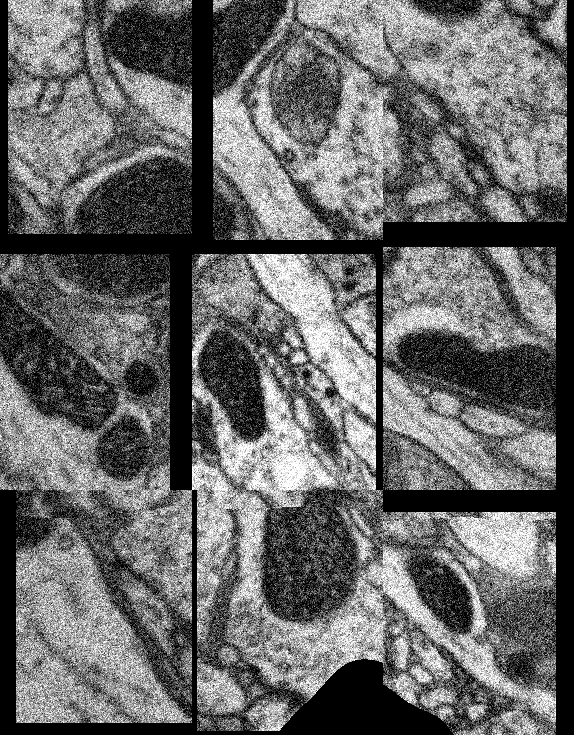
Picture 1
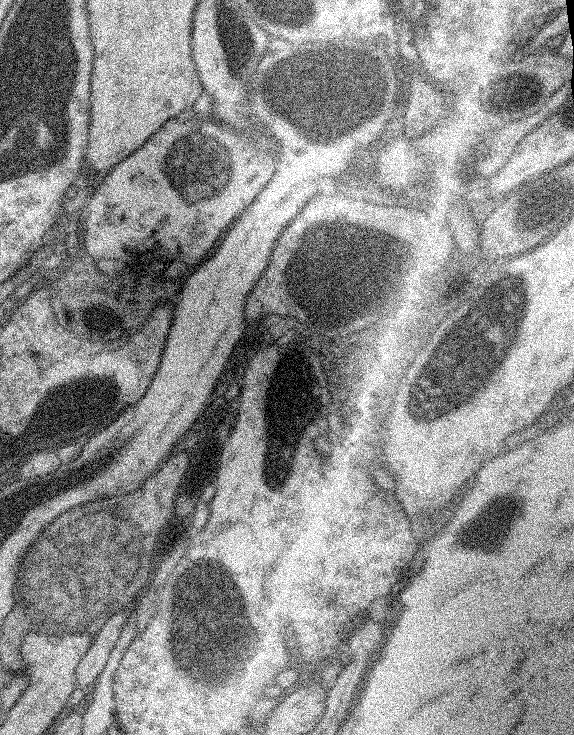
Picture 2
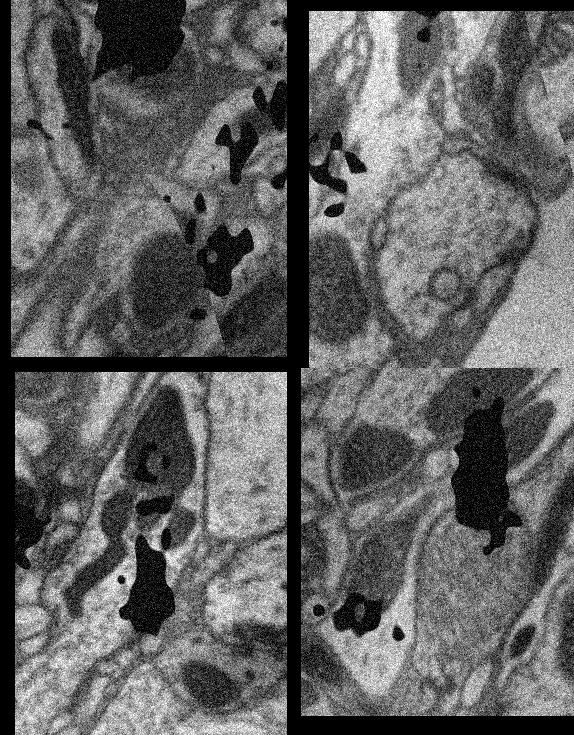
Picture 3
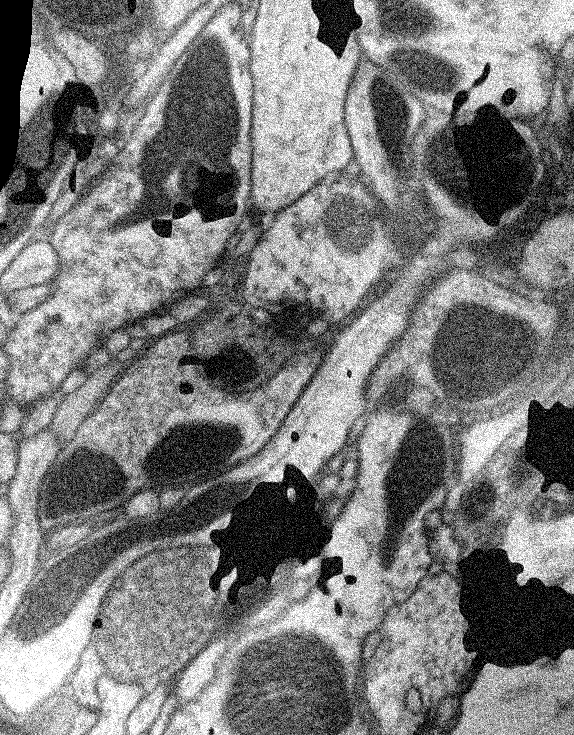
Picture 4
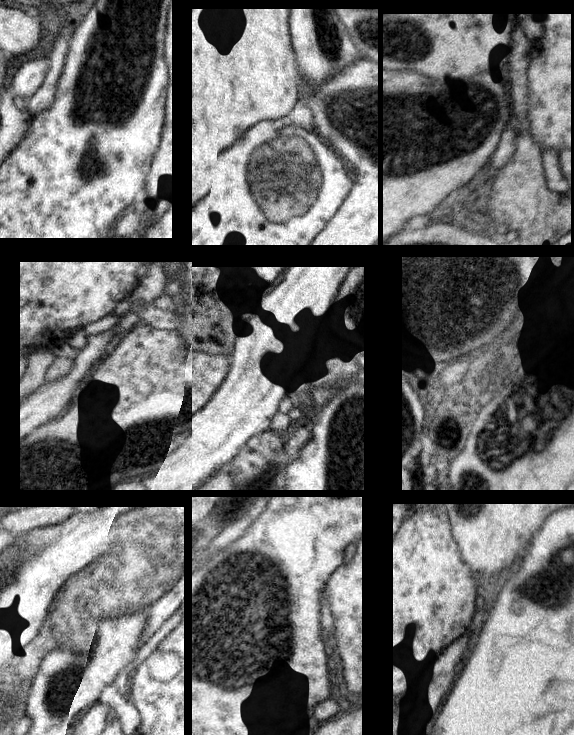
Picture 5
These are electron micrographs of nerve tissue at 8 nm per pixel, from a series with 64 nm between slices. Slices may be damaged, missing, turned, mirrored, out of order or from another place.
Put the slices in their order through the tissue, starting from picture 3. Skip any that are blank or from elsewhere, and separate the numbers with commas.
3, 4, 2, 5, 1

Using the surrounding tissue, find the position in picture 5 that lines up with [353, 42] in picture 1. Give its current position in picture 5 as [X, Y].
[230, 129]

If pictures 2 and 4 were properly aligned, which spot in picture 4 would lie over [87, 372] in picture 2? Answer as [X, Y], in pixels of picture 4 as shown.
[209, 421]

